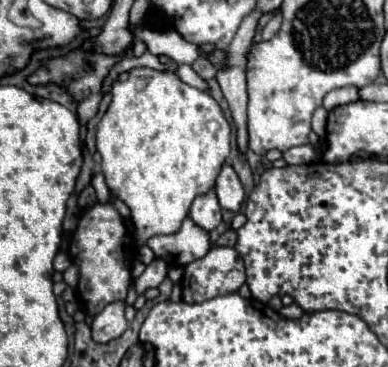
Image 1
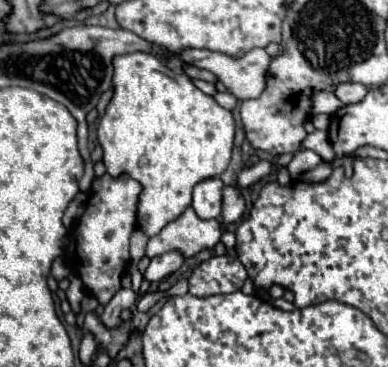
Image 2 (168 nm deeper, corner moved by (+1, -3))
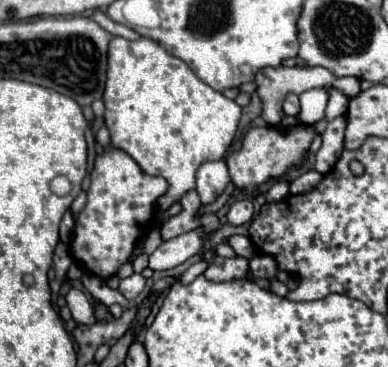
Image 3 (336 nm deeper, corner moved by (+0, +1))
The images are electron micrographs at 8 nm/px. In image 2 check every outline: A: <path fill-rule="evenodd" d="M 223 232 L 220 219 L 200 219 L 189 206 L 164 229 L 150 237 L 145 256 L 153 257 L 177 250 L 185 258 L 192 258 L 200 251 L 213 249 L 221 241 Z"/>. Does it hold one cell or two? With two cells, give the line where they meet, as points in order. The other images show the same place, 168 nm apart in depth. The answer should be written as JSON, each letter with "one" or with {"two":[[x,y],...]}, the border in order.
{"A":"one"}

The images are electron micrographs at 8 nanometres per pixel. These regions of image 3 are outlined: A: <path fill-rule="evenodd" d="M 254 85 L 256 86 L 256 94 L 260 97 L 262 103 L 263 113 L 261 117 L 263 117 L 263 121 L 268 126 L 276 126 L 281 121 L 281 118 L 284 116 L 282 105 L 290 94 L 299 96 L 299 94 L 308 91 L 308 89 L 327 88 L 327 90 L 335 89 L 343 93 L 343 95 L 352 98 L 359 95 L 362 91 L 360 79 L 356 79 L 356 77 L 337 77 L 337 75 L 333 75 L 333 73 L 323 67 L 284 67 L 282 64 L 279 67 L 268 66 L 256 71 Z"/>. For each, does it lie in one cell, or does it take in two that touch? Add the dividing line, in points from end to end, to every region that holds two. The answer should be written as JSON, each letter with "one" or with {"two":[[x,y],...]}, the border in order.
{"A":"one"}

